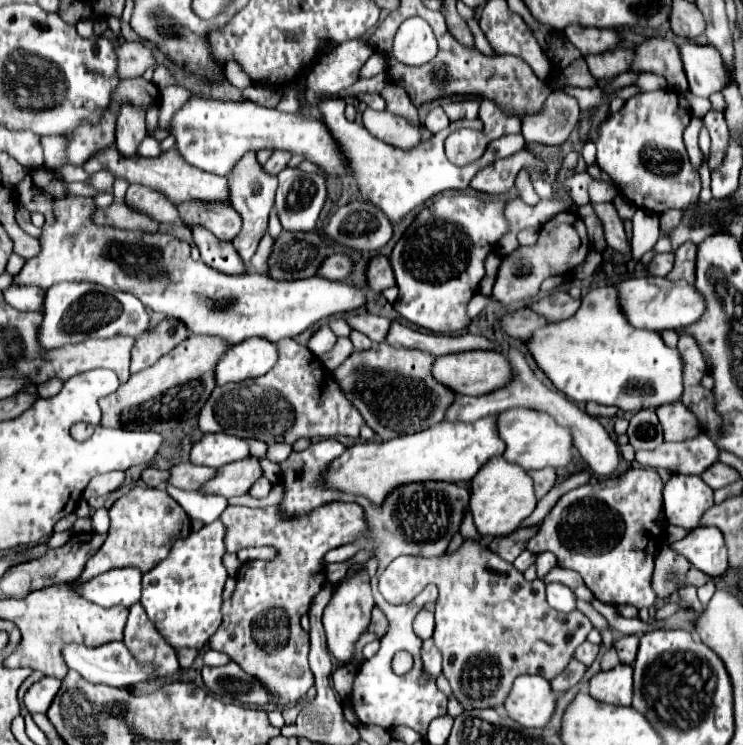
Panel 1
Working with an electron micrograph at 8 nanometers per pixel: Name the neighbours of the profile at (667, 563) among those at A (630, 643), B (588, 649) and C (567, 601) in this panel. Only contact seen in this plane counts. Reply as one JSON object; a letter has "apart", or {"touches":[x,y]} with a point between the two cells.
{"A":"apart","B":"apart","C":"apart"}

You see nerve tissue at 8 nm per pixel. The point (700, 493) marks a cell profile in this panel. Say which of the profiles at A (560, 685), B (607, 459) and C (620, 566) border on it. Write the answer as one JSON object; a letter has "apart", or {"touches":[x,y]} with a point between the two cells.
{"A":"apart","B":"apart","C":{"touches":[662,496]}}

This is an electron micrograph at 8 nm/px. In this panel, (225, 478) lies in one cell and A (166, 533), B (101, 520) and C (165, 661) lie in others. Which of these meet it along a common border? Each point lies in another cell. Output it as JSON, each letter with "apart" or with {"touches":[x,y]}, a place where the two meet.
{"A":"apart","B":"apart","C":"apart"}

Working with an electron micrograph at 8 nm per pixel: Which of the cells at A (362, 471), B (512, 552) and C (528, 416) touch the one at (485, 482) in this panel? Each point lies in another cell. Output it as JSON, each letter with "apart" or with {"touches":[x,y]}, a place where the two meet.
{"A":{"touches":[483,464]},"B":{"touches":[507,534]},"C":{"touches":[515,463]}}

